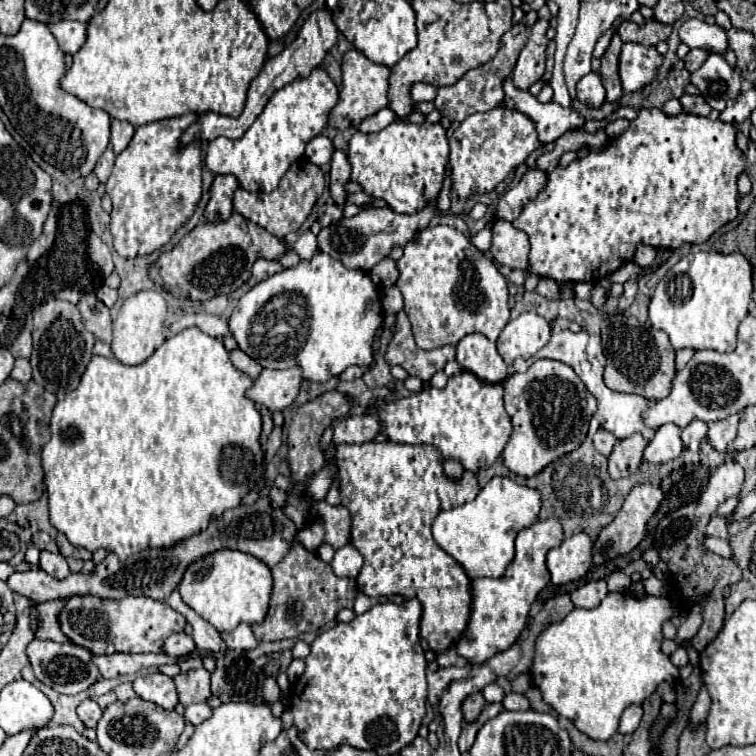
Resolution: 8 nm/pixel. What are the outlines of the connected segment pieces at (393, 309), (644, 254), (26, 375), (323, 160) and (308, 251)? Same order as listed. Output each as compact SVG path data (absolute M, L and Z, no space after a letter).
M396 285L384 289L384 293L382 293L382 307L384 307L386 313L394 313L394 315L402 309L402 293L400 293L400 289Z
M640 245L640 247L636 249L634 261L636 261L638 265L642 265L642 267L648 267L648 265L652 265L652 263L654 263L654 259L656 259L656 249L654 249L654 247Z
M16 359L10 377L16 379L16 381L30 381L32 379L32 371L30 371L28 359Z
M316 135L308 145L306 145L306 157L322 167L322 165L328 165L330 159L332 159L332 153L334 153L334 145L332 141L326 137L326 135Z
M306 231L300 235L300 239L294 245L294 251L300 255L300 259L310 259L318 247L316 247L316 235L312 231Z

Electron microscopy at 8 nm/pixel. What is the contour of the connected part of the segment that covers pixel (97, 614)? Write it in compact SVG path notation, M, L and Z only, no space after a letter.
M92 595L72 597L58 615L62 633L76 645L94 655L106 653L164 653L164 641L184 629L186 619L170 605L150 597L124 597L120 601L98 599Z

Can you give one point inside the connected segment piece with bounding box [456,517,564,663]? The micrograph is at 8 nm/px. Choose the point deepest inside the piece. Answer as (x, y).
(500, 607)

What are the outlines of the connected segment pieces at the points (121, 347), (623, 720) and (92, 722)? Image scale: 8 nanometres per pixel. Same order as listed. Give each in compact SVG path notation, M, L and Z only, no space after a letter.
M140 291L128 297L114 321L114 339L112 353L124 365L140 365L144 363L164 341L164 319L168 311L166 301L158 291Z
M630 705L628 709L624 709L624 713L622 713L622 717L620 717L620 727L618 727L618 731L620 731L622 735L634 733L634 729L636 729L638 723L640 723L640 719L642 719L642 707L640 707L640 705Z
M84 699L84 701L78 705L76 711L78 711L80 721L82 721L86 727L96 727L98 719L102 717L102 709L100 709L98 703L92 701L92 699Z

